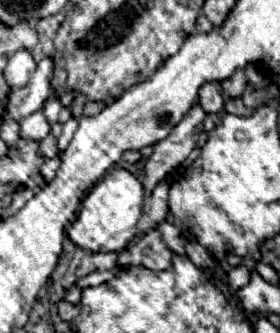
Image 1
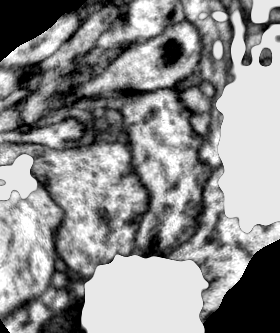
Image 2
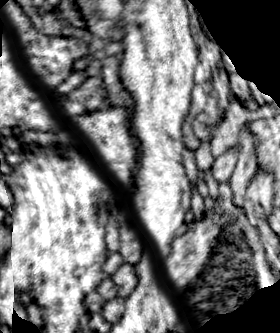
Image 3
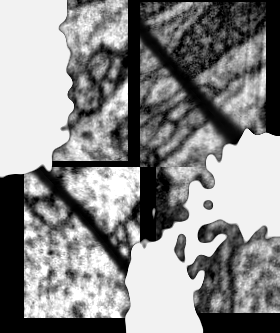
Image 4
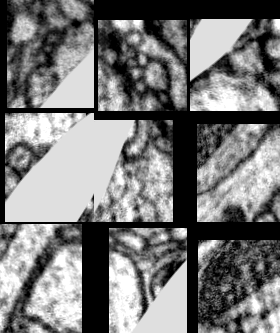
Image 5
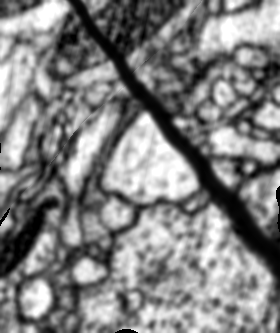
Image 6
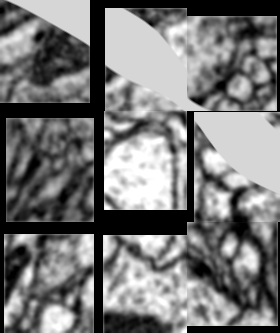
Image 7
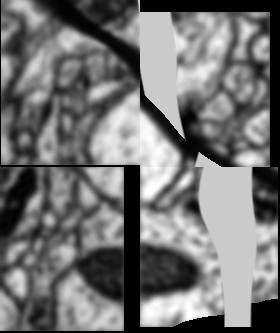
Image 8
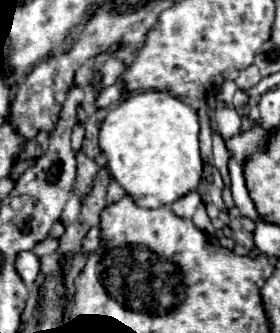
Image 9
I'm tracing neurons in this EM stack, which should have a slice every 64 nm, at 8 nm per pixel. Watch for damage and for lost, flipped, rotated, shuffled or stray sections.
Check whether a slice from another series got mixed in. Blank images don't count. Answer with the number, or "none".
2

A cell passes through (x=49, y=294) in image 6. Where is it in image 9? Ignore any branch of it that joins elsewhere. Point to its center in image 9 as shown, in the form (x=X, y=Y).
(x=28, y=265)

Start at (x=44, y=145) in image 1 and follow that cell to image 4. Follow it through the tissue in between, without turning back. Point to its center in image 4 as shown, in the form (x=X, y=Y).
(x=180, y=111)

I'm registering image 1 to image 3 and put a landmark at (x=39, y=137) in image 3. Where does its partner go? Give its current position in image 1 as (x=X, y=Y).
(x=197, y=255)

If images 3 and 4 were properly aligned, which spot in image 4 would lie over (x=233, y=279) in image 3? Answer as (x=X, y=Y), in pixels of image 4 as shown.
(x=221, y=19)

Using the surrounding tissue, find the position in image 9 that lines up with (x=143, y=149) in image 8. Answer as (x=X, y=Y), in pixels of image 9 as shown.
(x=162, y=137)

